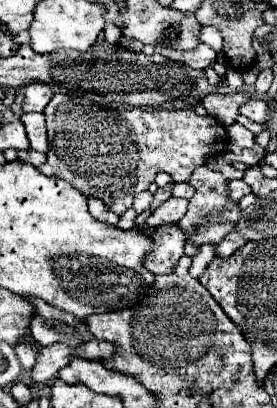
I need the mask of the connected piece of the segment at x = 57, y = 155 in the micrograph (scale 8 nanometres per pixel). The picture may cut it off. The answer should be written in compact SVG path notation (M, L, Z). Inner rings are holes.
M55 93L45 109L45 121L51 149L47 161L37 167L39 173L65 179L81 193L99 197L117 215L131 207L133 197L145 191L159 171L173 175L175 183L185 183L195 167L227 147L225 127L209 115L199 117L193 107L177 111L99 109L99 105L83 105L83 97Z

